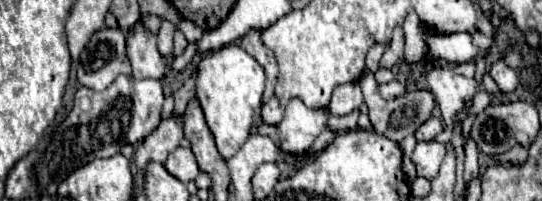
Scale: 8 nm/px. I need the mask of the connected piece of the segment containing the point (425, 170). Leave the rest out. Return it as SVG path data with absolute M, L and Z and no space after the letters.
M418 142L412 154L412 162L416 164L418 176L434 178L438 174L438 168L446 156L446 144L442 142Z

